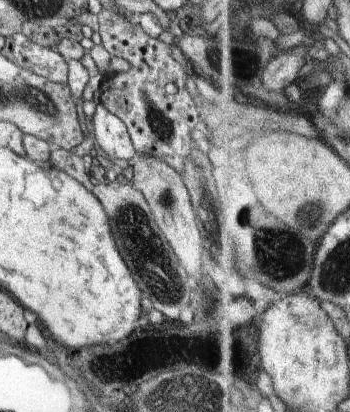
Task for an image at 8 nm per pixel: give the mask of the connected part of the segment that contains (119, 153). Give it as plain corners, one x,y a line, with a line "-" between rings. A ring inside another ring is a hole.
102,103
96,106
93,114
95,142
109,156
109,159
129,160
134,156
136,150
133,148
125,123
115,114
111,114

